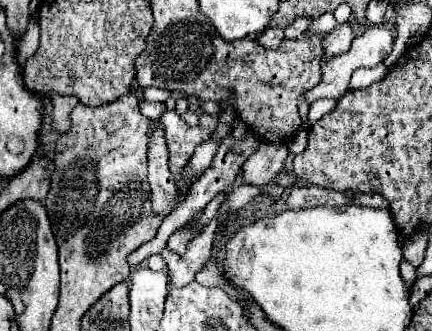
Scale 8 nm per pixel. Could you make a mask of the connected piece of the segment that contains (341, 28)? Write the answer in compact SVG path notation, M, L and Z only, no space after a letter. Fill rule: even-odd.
M339 24L331 34L327 34L323 38L323 58L329 58L329 56L337 56L337 54L343 54L349 50L351 46L351 40L355 38L353 34L353 26L351 24Z

